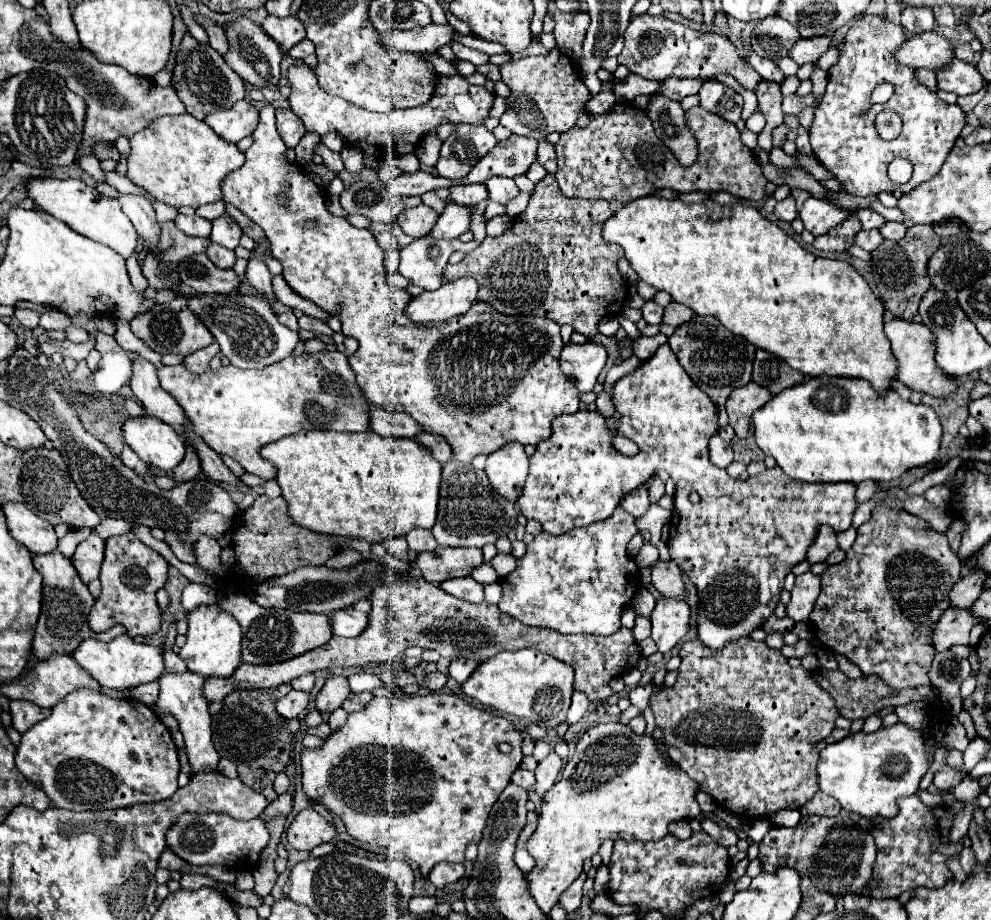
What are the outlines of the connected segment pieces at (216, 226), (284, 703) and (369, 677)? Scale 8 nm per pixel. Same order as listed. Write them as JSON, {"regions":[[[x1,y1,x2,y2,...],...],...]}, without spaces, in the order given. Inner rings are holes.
{"regions":[[[219,216,215,222,213,222,213,232,211,232,211,240,229,248,229,250,235,250,239,246,239,238,241,238,241,228,237,222,233,222,231,218,227,216]],[[293,690,289,692,287,696,283,696,279,702,277,702,277,712,291,720,291,718,297,718,309,704,309,694,307,692,299,692,299,690]],[[357,672,349,676,349,686,351,686,351,692,365,692,365,690,375,690,383,686,383,682,379,676,371,672]]]}

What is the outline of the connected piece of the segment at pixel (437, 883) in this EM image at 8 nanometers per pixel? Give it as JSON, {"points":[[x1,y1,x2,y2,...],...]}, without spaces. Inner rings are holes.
{"points":[[443,862,443,864,437,864,437,866,431,870,429,882,431,882,435,888,443,888,443,886,453,884,453,882,457,882,459,878,463,878,463,874,465,874,463,864,447,864,447,862]]}

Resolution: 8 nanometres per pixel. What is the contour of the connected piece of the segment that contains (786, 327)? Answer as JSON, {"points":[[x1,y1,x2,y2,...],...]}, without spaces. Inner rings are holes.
{"points":[[645,196,613,214,603,224,603,238,625,250,625,258,643,282,671,294,675,302,689,306,699,316,715,316,727,330,743,336,755,348,783,358,791,368,807,376,863,378,879,392,891,388,897,362,883,332,883,302,847,262,813,256,777,224,763,218,757,208,723,206,713,200,685,204]]}

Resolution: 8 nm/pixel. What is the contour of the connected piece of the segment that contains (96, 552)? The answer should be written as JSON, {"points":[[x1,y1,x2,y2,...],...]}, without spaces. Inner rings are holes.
{"points":[[95,532,77,546,71,562,85,584,99,578,99,570,101,570,101,562,103,562,103,548,105,548,103,538,99,538,99,534,95,534]]}

